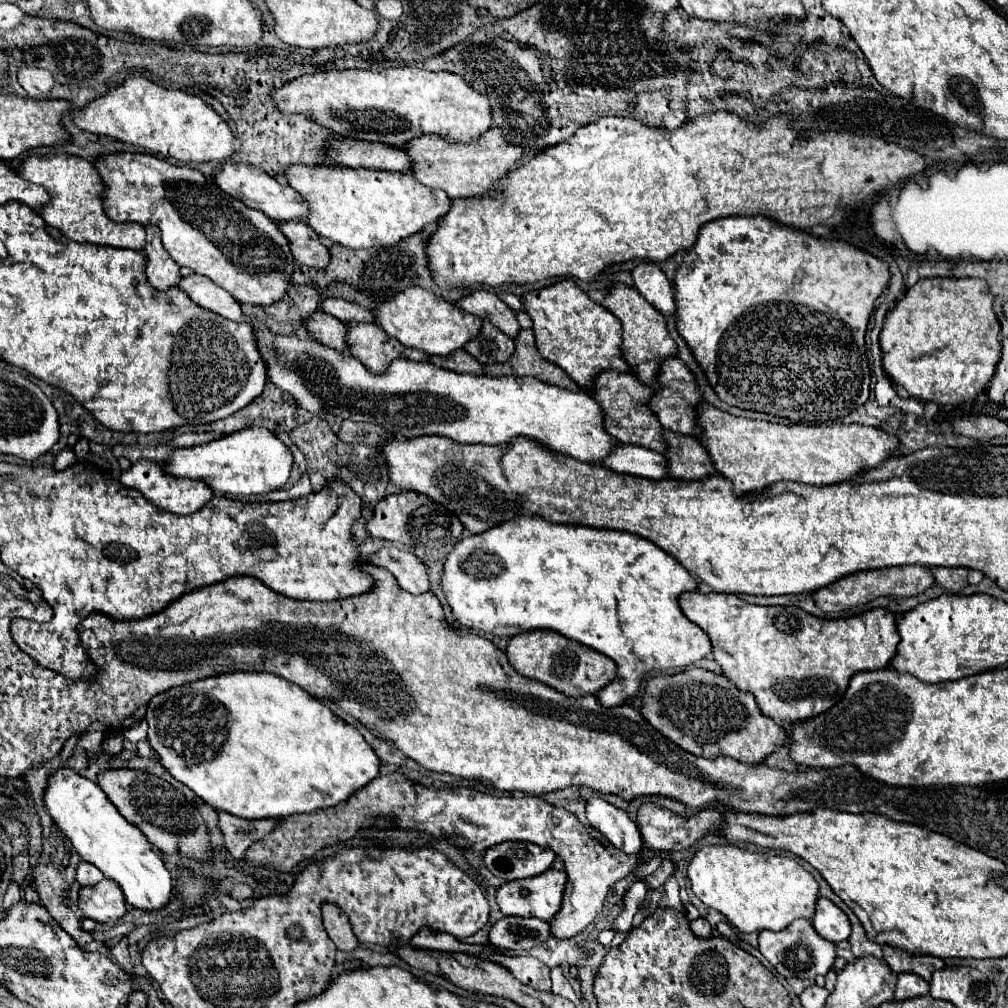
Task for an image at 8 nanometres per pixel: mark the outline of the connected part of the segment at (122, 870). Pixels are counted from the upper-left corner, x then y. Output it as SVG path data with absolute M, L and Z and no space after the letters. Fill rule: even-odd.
M60 768L48 776L42 802L58 830L72 842L80 858L94 864L106 878L118 882L128 904L150 912L160 910L170 900L172 876L162 858L152 850L146 836L120 816L116 806L106 798L96 782L70 768Z

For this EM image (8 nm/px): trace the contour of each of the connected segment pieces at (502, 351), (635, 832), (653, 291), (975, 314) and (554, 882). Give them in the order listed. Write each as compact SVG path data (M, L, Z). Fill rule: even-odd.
M484 322L482 332L466 344L466 352L470 352L480 364L502 364L514 354L514 340L494 324Z
M588 798L586 818L592 828L596 828L612 846L626 854L636 854L642 848L642 838L638 826L630 820L624 810L608 804L602 798Z
M638 264L632 276L634 276L634 288L646 298L648 304L652 304L664 316L676 312L672 284L656 264Z
M920 278L886 314L884 328L880 332L882 368L890 380L912 398L942 406L960 404L964 400L974 400L992 380L1000 360L1000 324L992 310L994 296L988 286L984 288L984 284L986 282L980 278Z
M550 868L538 876L502 884L496 902L504 916L534 916L550 922L562 908L564 884L566 874Z

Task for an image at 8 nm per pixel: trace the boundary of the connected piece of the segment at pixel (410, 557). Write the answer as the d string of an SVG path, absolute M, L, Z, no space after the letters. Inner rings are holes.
M396 546L382 548L368 558L368 564L386 568L398 580L398 584L410 594L422 594L430 590L426 570L412 552L400 550Z

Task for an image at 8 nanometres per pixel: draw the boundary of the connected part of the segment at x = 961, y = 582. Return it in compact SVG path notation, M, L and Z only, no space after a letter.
M932 568L936 584L948 592L962 592L968 586L968 568Z

